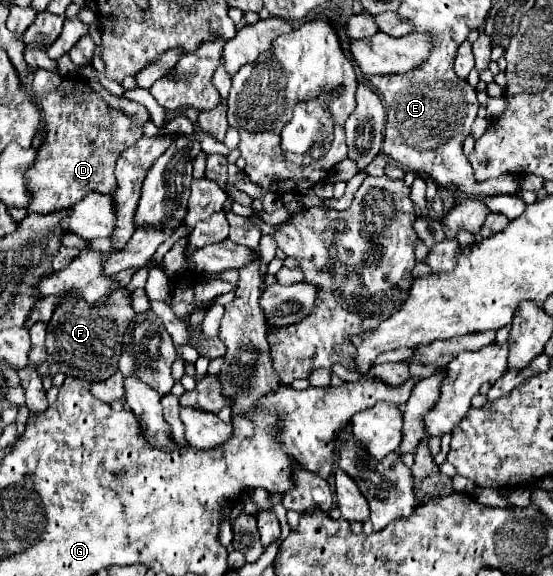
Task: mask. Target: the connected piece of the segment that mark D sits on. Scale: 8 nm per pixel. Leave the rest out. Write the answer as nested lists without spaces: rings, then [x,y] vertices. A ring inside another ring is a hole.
[[[37,70],[35,74],[33,96],[39,102],[49,130],[37,152],[37,160],[25,172],[25,186],[31,192],[27,214],[51,214],[65,210],[77,204],[77,200],[83,200],[89,192],[115,192],[115,162],[123,150],[143,136],[141,126],[129,120],[123,112],[111,110],[100,94],[85,90],[87,86],[77,76],[63,78],[57,86],[53,86],[53,72]]]

